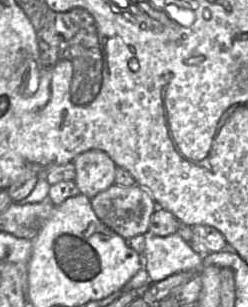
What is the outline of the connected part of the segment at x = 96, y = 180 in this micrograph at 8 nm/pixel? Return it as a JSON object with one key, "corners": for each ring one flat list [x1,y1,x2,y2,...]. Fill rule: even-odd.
{"corners":[[97,149,88,150,77,155,74,158,73,163,76,169,76,177,74,182,80,193,84,194,89,199,92,199,98,193,115,184,115,173,117,165,104,151]]}

